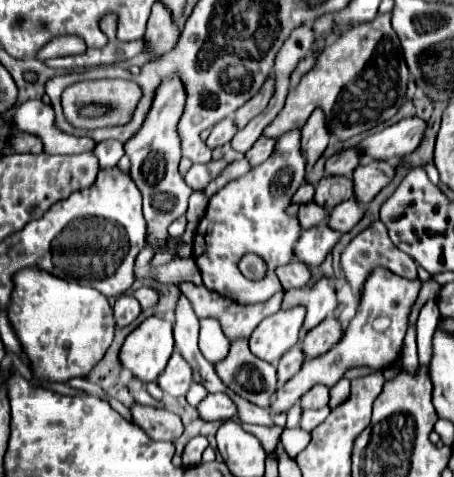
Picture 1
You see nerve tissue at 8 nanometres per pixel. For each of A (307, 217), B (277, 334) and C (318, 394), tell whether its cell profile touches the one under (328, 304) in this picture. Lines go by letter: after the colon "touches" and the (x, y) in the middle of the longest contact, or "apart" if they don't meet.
A: apart
B: touches (304, 314)
C: apart

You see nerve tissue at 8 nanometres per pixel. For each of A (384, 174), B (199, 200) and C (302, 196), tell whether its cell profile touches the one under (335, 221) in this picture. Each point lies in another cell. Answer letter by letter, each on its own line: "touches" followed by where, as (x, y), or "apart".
A: touches (359, 201)
B: apart
C: apart

